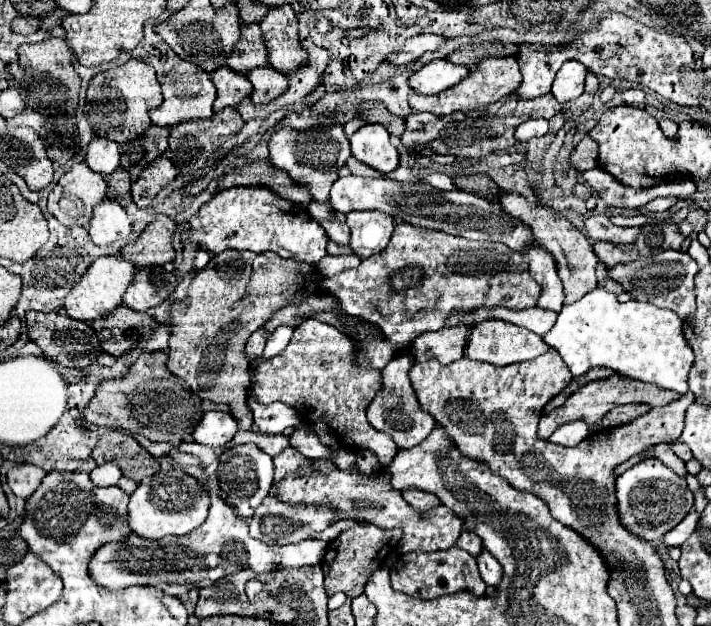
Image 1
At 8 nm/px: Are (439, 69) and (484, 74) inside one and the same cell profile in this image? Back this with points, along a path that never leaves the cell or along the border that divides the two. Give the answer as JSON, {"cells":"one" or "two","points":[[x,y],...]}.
{"cells":"two","points":[[413,91],[431,96],[448,90],[448,88],[452,89],[452,86],[458,85],[470,75],[471,68]]}

